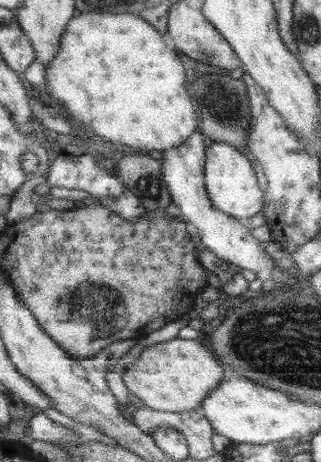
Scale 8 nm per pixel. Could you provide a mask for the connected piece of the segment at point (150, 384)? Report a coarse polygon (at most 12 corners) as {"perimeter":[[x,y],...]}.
{"perimeter":[[199,338],[148,346],[130,392],[158,411],[202,405],[226,377]]}

